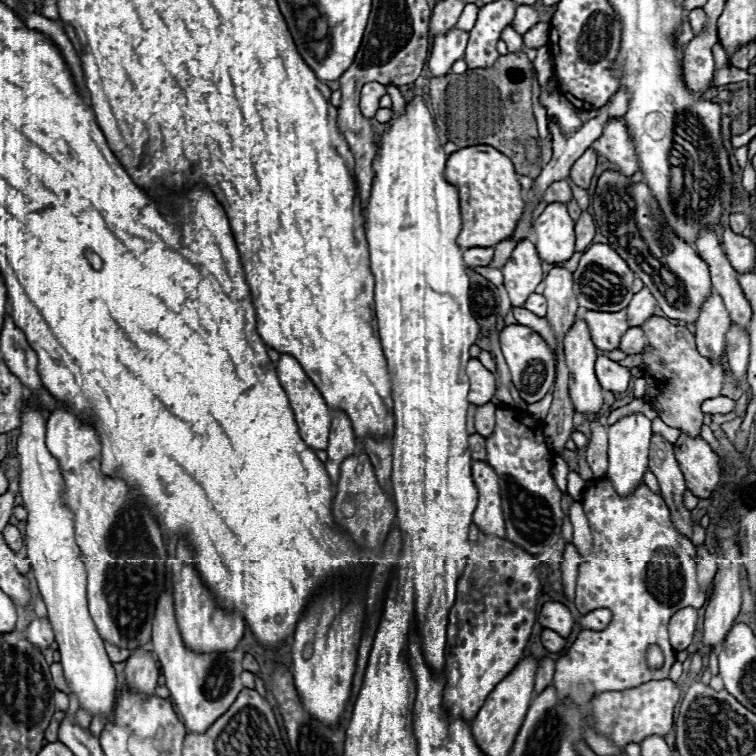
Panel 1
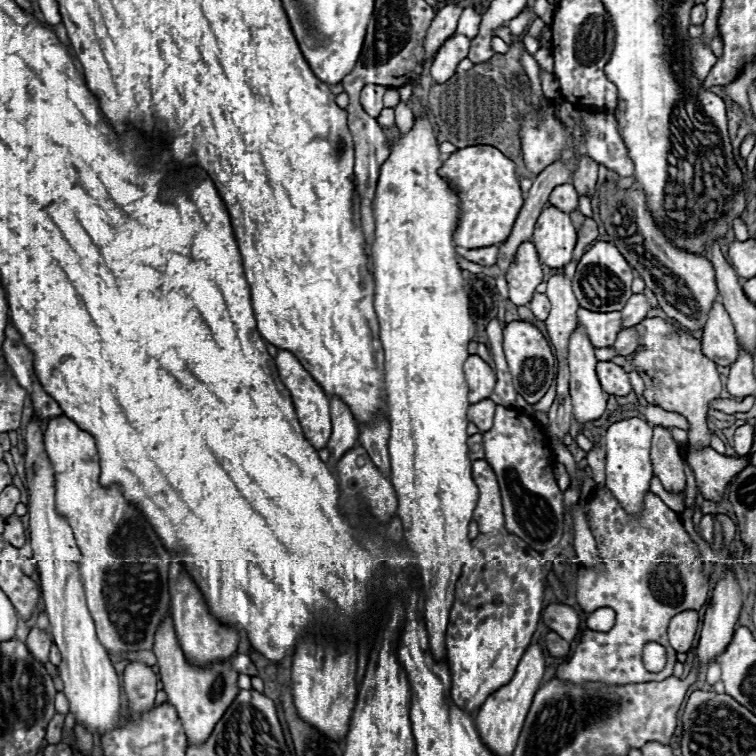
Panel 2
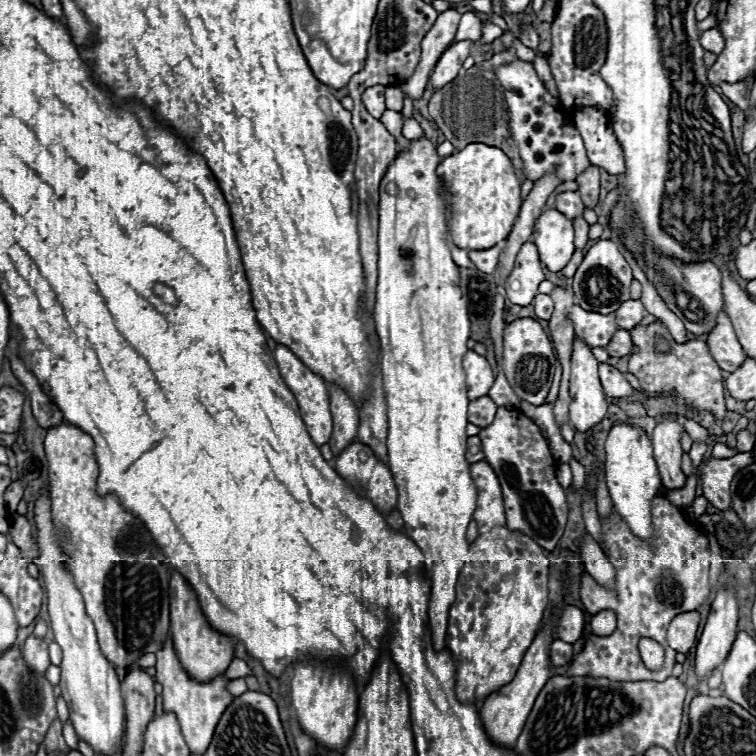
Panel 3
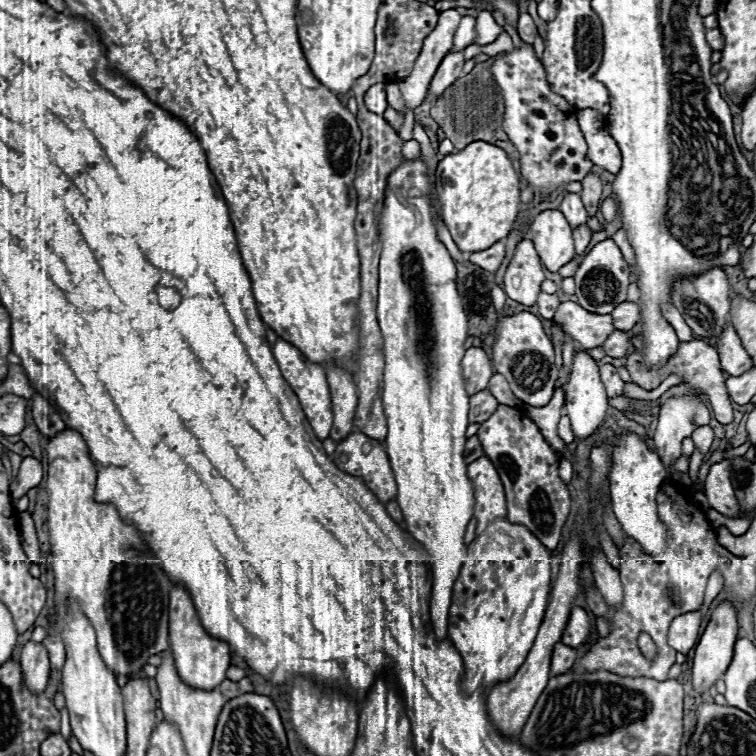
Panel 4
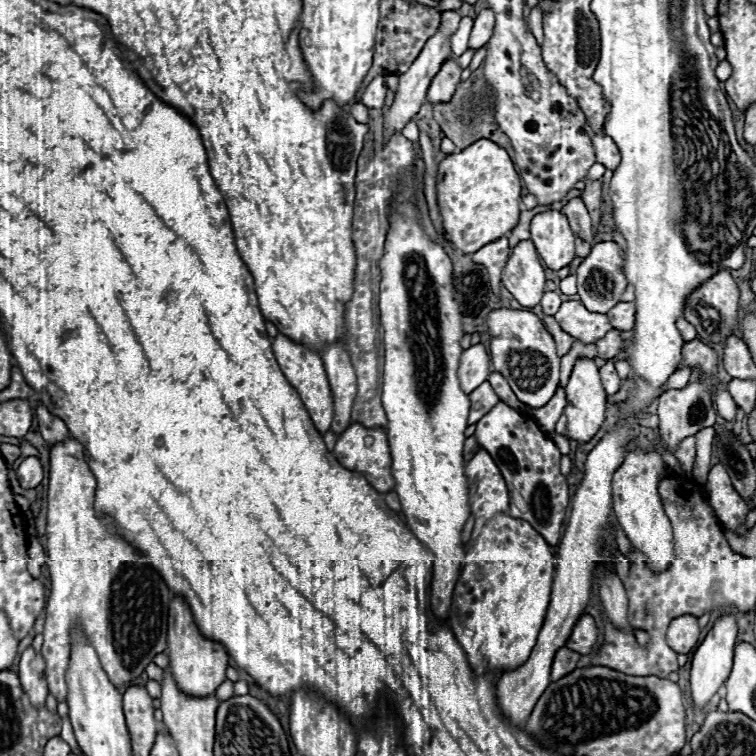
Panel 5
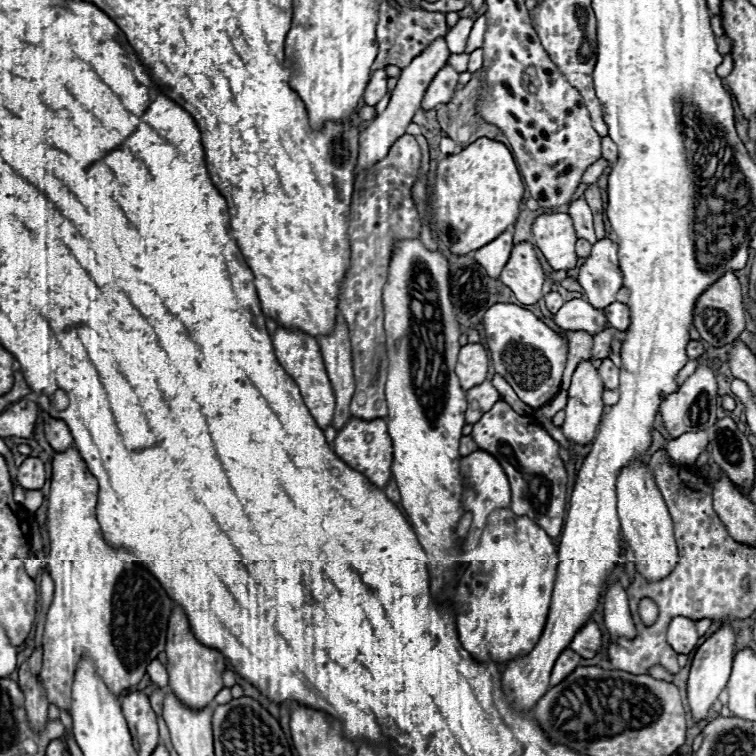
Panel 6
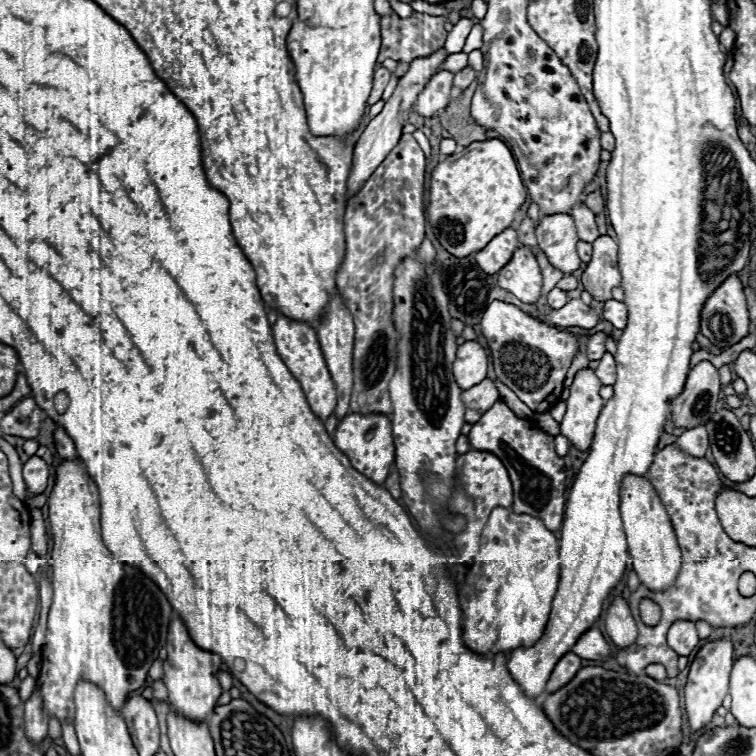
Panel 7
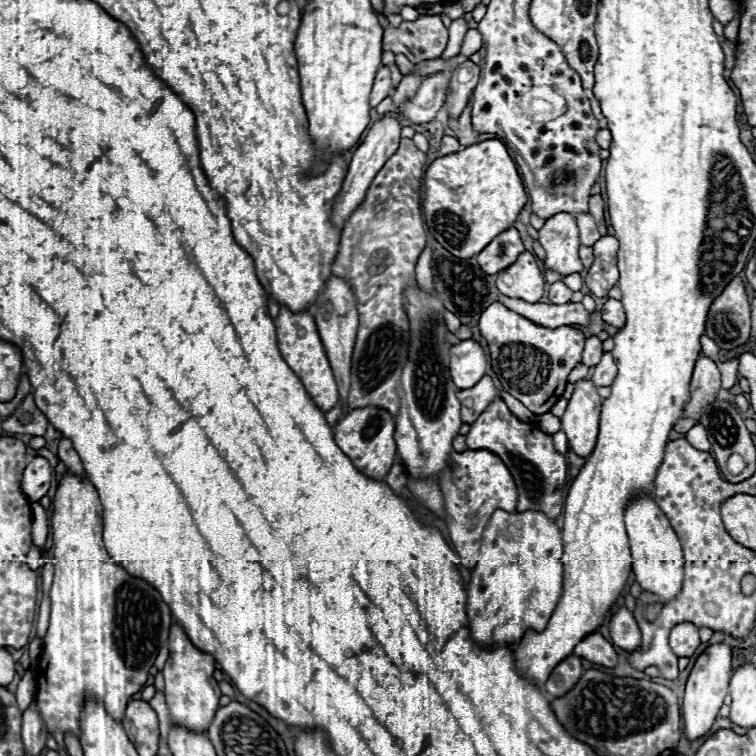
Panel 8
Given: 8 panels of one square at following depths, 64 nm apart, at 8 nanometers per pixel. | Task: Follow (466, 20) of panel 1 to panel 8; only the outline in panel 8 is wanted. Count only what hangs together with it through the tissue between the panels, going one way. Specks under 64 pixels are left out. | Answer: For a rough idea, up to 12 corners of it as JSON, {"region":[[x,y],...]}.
{"region":[[464,18],[452,22],[448,46],[440,58],[460,54],[468,22]]}

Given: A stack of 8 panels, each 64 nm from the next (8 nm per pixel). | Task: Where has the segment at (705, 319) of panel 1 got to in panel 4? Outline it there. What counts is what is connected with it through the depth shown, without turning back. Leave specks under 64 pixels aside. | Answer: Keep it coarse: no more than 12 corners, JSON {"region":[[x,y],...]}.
{"region":[[730,322],[716,338],[722,370],[740,376],[752,366]]}

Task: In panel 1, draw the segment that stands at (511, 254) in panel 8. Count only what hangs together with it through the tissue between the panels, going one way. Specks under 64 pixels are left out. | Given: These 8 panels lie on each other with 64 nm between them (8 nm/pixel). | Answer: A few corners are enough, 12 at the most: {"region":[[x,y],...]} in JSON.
{"region":[[468,248],[464,262],[470,268],[490,264],[494,248]]}

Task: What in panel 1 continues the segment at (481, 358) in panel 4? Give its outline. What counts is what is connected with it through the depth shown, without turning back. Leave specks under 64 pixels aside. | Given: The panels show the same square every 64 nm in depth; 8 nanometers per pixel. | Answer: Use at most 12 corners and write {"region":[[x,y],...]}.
{"region":[[470,358],[468,400],[476,406],[492,400],[496,378],[478,358]]}

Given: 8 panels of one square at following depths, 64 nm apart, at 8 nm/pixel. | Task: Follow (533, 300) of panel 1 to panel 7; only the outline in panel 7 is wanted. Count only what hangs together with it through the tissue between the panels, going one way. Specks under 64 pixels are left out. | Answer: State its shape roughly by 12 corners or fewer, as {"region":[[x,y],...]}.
{"region":[[560,288],[548,294],[550,308],[562,308],[568,302]]}

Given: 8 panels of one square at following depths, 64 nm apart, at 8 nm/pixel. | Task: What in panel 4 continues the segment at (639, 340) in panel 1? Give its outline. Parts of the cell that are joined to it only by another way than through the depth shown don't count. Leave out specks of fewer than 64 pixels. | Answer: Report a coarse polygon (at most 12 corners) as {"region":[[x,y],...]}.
{"region":[[614,330],[602,344],[606,356],[622,358],[630,350],[630,336]]}

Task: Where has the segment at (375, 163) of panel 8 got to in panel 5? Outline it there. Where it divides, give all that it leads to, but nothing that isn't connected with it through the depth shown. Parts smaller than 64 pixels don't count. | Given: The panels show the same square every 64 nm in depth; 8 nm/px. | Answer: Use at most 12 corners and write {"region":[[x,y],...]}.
{"region":[[442,12],[386,112],[388,134],[400,134],[420,110],[432,76],[452,56],[460,14]]}

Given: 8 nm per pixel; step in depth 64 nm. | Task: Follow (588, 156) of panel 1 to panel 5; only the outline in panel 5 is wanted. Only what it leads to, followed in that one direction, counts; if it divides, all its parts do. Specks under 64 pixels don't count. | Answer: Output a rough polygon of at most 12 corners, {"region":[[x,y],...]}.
{"region":[[588,180],[580,198],[594,226],[600,222],[600,180]]}

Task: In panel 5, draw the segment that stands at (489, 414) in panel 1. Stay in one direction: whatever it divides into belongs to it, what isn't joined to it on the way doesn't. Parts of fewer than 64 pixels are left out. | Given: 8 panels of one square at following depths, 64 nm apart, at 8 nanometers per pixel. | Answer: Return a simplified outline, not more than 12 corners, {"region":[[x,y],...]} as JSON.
{"region":[[484,382],[470,392],[468,424],[486,416],[500,402]]}

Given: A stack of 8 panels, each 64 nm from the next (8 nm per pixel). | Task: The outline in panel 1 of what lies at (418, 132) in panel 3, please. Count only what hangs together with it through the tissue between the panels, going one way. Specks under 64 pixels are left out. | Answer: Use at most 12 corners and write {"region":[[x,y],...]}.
{"region":[[386,85],[392,99],[392,110],[404,112],[406,100],[396,86]]}

